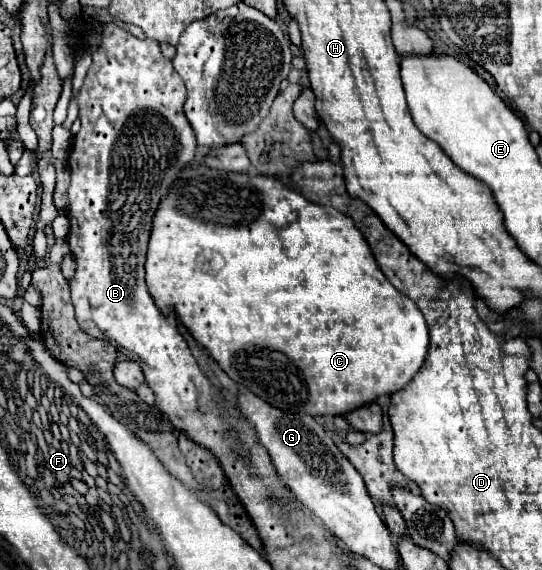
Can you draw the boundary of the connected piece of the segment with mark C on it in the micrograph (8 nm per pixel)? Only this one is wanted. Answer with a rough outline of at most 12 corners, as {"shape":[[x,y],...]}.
{"shape":[[186,165],[146,283],[232,381],[344,415],[424,365],[354,221]]}

